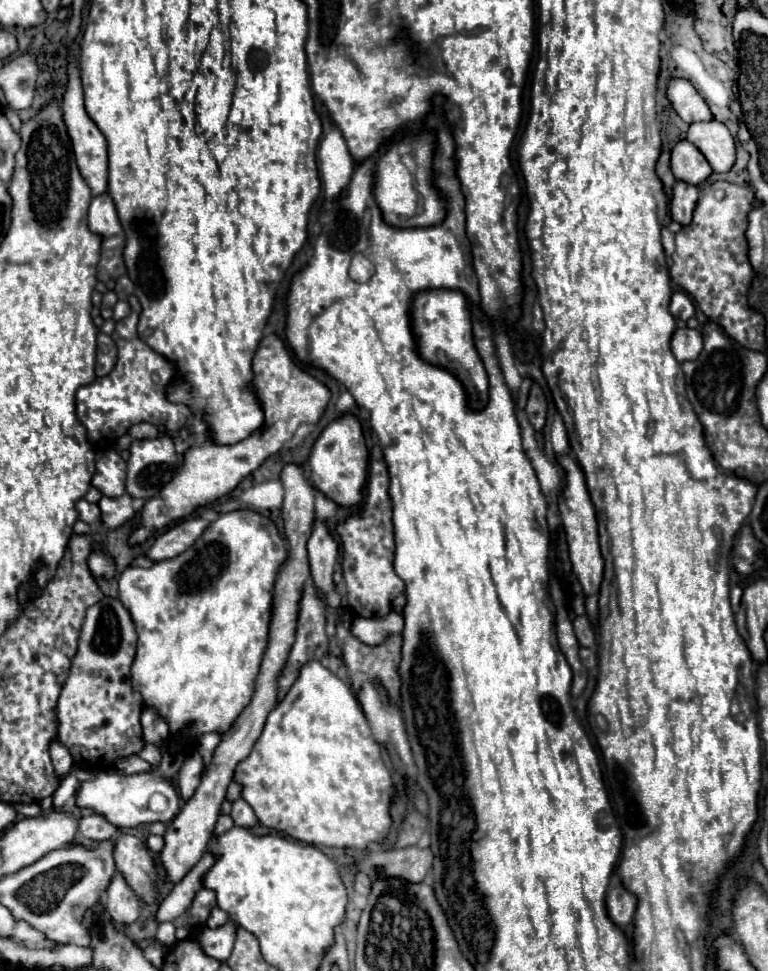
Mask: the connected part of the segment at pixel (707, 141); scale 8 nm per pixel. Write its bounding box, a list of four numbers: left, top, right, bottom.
[686,122,736,172]

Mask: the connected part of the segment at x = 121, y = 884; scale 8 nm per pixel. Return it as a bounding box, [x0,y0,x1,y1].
[104,874,140,924]

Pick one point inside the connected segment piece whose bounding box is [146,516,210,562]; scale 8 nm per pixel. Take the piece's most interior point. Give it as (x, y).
(179, 538)

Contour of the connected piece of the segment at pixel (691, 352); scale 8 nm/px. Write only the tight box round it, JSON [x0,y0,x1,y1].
[672,328,702,362]

